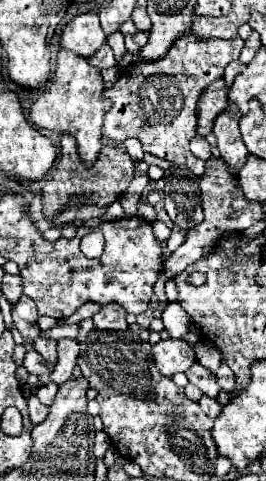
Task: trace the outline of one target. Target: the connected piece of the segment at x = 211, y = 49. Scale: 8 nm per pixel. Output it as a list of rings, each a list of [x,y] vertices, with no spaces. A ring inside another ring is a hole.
[[[194,35],[180,37],[162,59],[152,61],[152,63],[140,63],[134,69],[134,73],[128,73],[128,75],[124,73],[120,77],[118,85],[114,85],[112,89],[104,89],[104,97],[108,97],[112,101],[112,109],[104,117],[102,133],[116,143],[124,141],[126,137],[136,137],[136,139],[140,139],[144,151],[148,151],[150,155],[156,155],[160,159],[176,163],[178,167],[186,167],[194,175],[200,177],[204,173],[204,161],[194,157],[192,151],[188,149],[190,139],[196,135],[196,105],[198,105],[202,91],[212,81],[216,81],[224,75],[224,69],[230,61],[236,61],[240,57],[242,45],[244,45],[244,41],[240,41],[240,39],[222,41],[222,39],[198,39]]]

